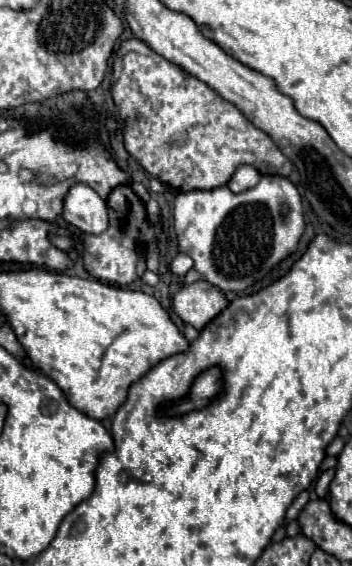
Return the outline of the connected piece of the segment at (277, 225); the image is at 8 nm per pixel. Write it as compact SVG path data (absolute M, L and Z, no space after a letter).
M263 175L259 185L245 193L233 193L227 185L211 191L187 191L177 193L175 199L175 231L179 239L179 251L187 253L195 261L195 269L205 281L213 283L221 291L243 291L257 279L265 277L281 259L297 249L303 233L303 205L297 187L281 175Z

